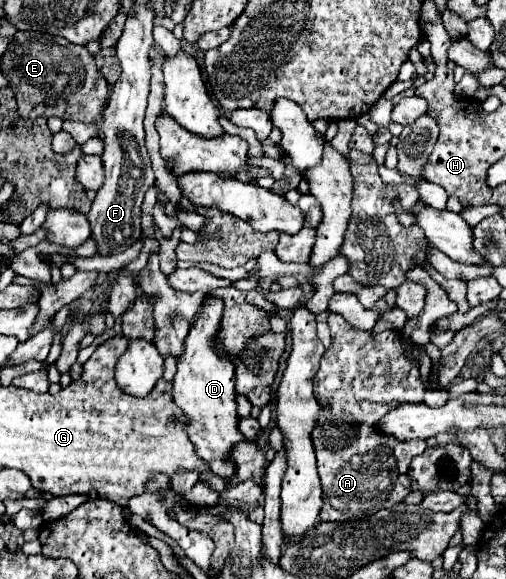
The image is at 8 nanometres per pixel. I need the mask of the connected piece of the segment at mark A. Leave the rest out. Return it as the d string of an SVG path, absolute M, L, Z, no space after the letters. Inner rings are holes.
M341 315L327 319L333 343L321 357L321 369L313 379L313 391L321 415L311 431L317 453L317 467L323 485L321 521L349 521L373 515L381 507L393 507L403 501L409 487L409 463L425 451L425 441L415 439L397 443L389 435L377 435L373 425L405 401L421 403L425 385L419 379L417 365L403 353L393 331L371 335L351 329Z

